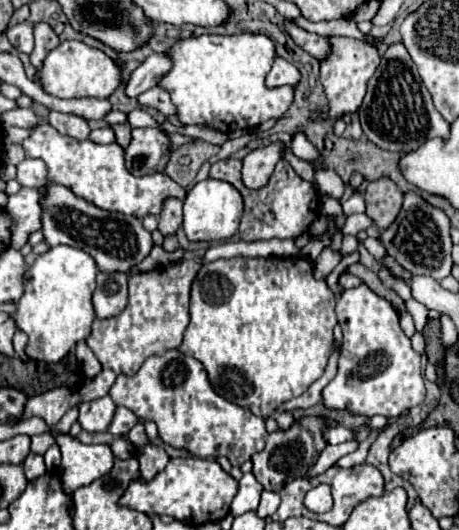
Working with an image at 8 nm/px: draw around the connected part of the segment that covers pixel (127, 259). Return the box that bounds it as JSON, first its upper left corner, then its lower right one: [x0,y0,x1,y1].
[17,160,153,272]

